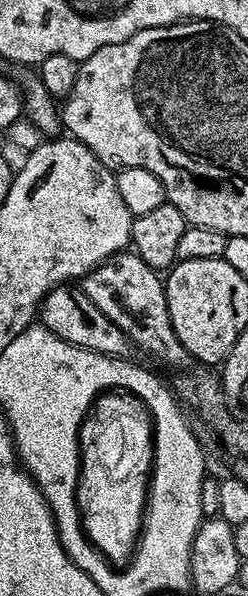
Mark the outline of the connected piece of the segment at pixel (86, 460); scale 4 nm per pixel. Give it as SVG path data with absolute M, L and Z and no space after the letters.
M108 384L108 388L101 389L101 393L91 404L91 409L83 419L83 424L79 426L79 488L75 494L75 499L79 502L79 517L83 520L83 529L87 533L88 539L95 544L98 550L102 551L106 560L107 567L111 574L121 575L130 567L138 562L140 544L149 534L149 525L153 519L153 500L156 475L159 472L159 421L154 413L154 407L145 401L144 395L135 392L135 388L122 387L120 384Z

